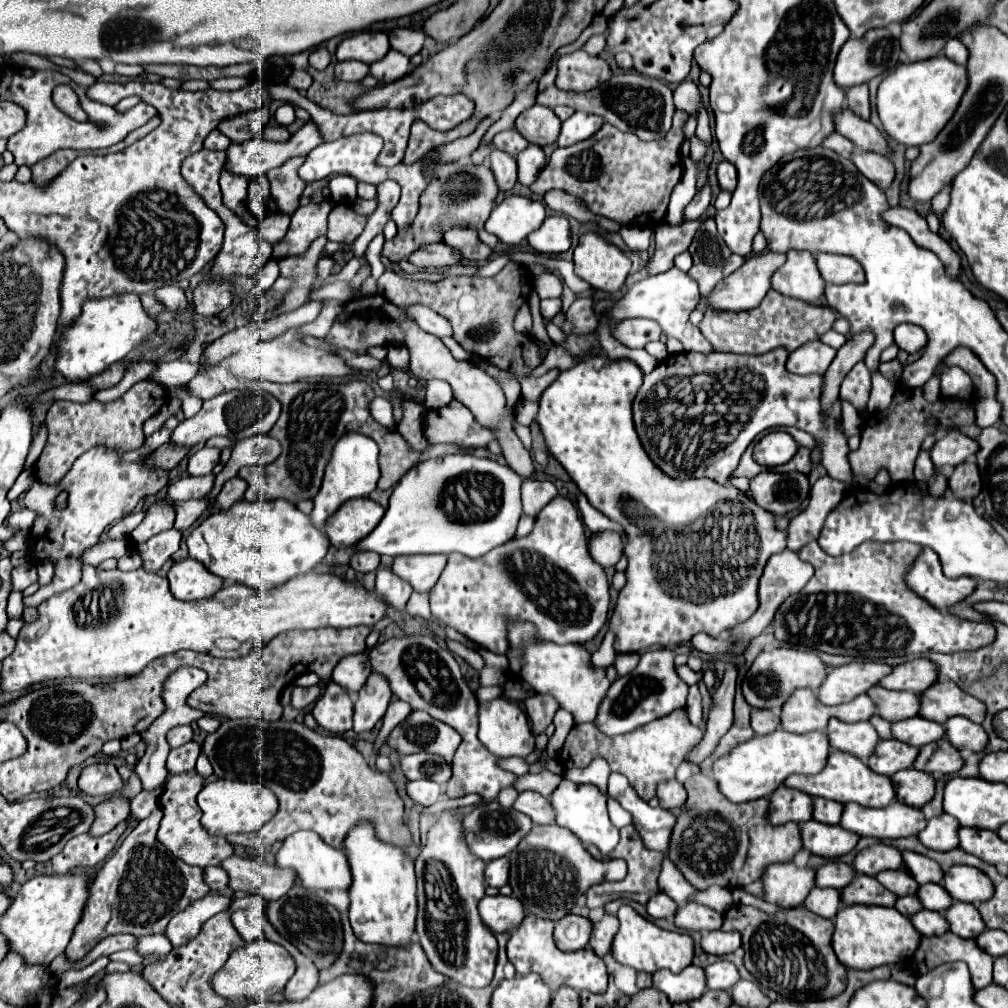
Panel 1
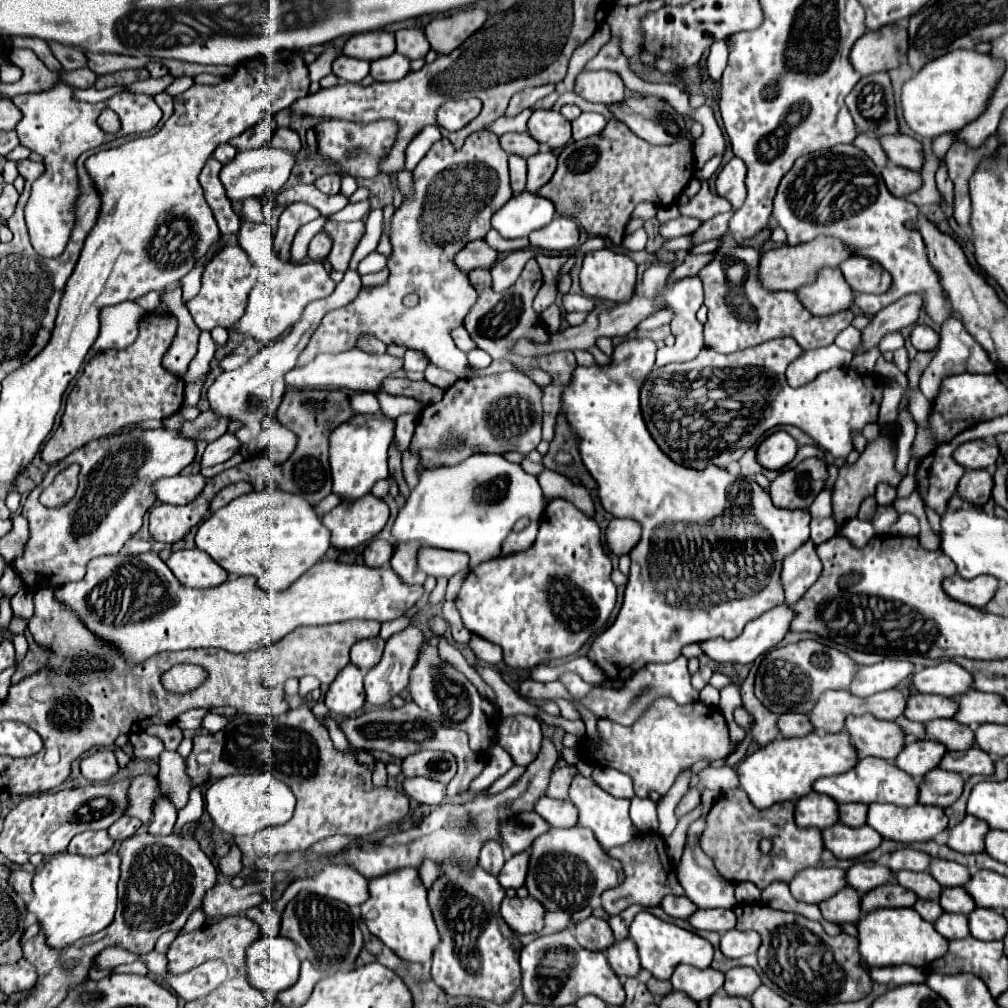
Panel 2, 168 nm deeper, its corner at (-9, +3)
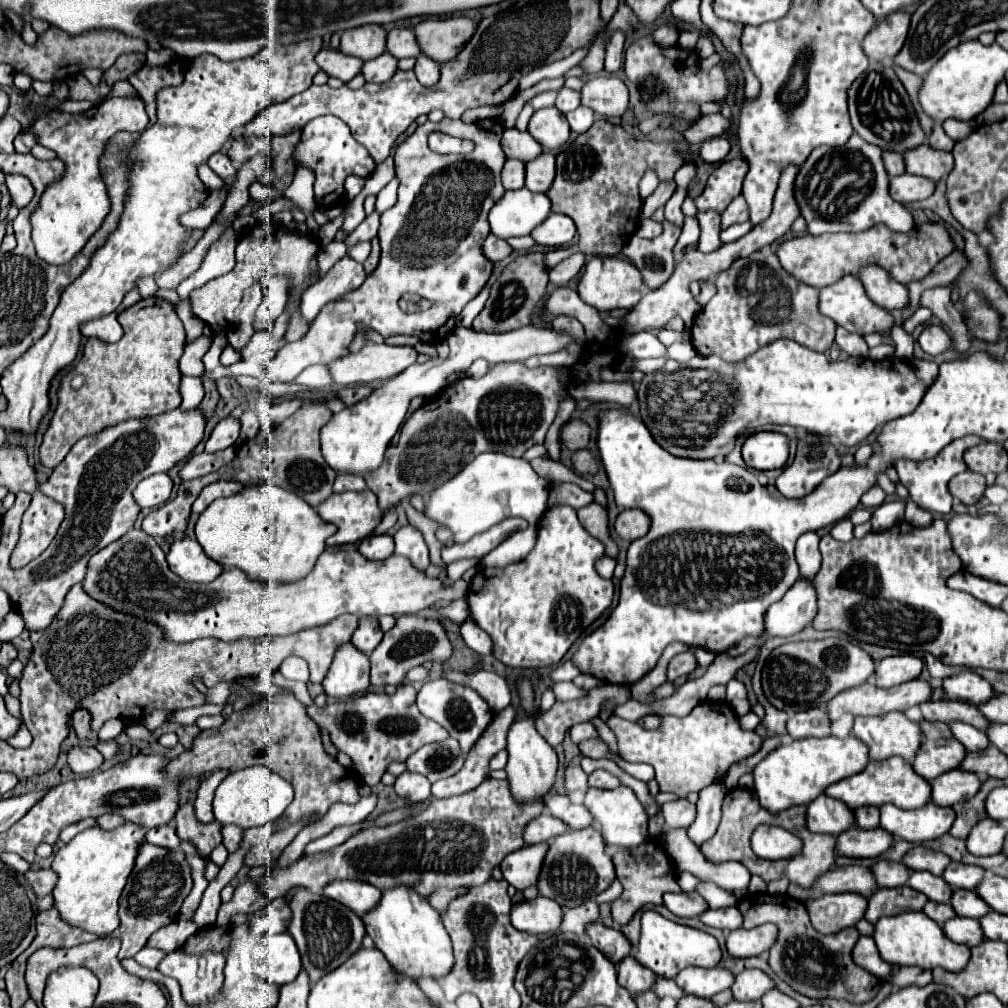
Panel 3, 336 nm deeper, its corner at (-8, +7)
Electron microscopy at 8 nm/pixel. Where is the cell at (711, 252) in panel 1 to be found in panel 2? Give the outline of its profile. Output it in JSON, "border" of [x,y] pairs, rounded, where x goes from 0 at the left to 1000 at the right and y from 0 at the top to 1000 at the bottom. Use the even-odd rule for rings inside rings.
{"border":[[[717,233],[713,245],[703,263],[693,269],[693,277],[699,287],[699,303],[703,307],[699,320],[699,344],[711,350],[729,350],[749,342],[755,342],[773,334],[787,334],[799,348],[809,344],[818,344],[828,338],[828,334],[846,318],[846,309],[832,309],[820,314],[811,314],[803,311],[789,295],[787,289],[761,291],[751,283],[751,261],[755,251],[747,245],[733,243],[727,233]],[[735,261],[739,265],[739,275],[735,281],[725,281],[721,269],[725,263]]]}

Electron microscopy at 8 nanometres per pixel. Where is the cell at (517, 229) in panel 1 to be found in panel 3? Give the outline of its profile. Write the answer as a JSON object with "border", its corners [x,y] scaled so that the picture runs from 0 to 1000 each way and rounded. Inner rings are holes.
{"border":[[[518,186],[514,189],[502,189],[496,199],[486,209],[486,227],[492,235],[496,237],[506,237],[506,235],[516,235],[516,233],[526,233],[530,225],[534,225],[542,215],[546,213],[546,197],[540,191],[528,191],[526,188]]]}

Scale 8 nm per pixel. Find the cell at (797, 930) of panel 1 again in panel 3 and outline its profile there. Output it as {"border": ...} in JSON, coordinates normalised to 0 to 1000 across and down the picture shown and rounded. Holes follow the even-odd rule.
{"border":[[[742,888],[736,894],[732,894],[732,902],[738,908],[738,922],[746,922],[756,916],[768,916],[772,920],[772,932],[770,938],[764,941],[762,955],[766,963],[776,973],[780,973],[788,983],[806,991],[825,989],[843,993],[847,997],[861,995],[871,987],[875,973],[859,961],[851,959],[843,949],[845,939],[853,930],[849,920],[837,922],[829,928],[810,926],[810,922],[806,922],[798,896],[784,888]]]}

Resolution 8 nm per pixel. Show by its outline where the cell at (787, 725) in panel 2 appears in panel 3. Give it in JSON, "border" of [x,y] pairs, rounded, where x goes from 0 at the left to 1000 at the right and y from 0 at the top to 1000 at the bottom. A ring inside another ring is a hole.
{"border":[[[802,703],[786,709],[782,713],[782,727],[786,733],[800,731],[821,731],[823,729],[823,711],[815,703]]]}

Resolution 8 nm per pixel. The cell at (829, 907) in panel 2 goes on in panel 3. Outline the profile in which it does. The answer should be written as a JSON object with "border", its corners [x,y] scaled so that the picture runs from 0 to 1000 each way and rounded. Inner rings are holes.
{"border":[[[851,886],[815,888],[812,892],[800,894],[806,920],[817,928],[831,926],[839,920],[847,920],[857,910],[859,900],[861,892]]]}

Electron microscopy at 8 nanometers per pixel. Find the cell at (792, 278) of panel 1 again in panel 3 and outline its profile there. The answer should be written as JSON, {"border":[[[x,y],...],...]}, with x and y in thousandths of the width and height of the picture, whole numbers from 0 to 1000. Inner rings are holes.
{"border":[[[845,273],[813,287],[813,309],[817,313],[821,313],[823,316],[827,316],[833,324],[837,324],[845,330],[853,330],[853,332],[883,328],[887,324],[887,314],[879,307],[867,303],[859,293],[857,283],[851,279],[851,275],[845,275]]]}

